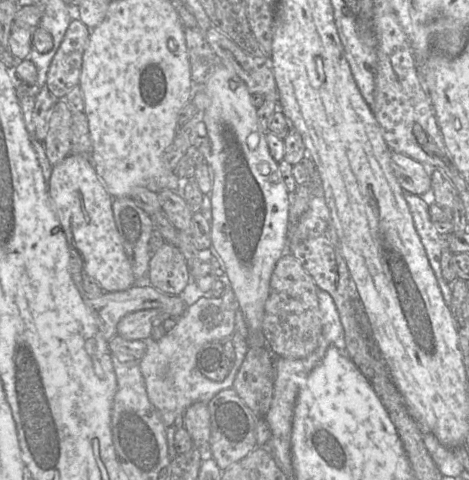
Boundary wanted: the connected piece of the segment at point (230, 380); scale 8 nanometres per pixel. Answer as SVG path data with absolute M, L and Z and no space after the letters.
M224 275L224 290L219 297L201 297L188 306L177 319L176 325L159 340L145 340L147 348L139 360L139 366L145 381L148 398L159 412L166 427L169 427L179 414L184 415L186 409L194 403L208 402L221 390L233 388L238 370L230 370L226 378L214 382L206 378L197 367L197 353L208 342L230 338L235 332L235 314L239 309L238 301L232 286Z

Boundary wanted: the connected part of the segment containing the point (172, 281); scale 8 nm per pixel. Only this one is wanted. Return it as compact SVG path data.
M165 242L151 256L147 282L166 295L180 295L189 281L189 269L181 251Z

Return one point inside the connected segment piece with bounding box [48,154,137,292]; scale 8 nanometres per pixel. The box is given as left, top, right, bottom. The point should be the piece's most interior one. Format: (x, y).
(83, 206)

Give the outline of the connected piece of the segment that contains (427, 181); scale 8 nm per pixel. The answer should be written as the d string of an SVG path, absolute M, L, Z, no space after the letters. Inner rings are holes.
M392 151L391 166L403 191L421 196L432 188L430 169L421 162Z

